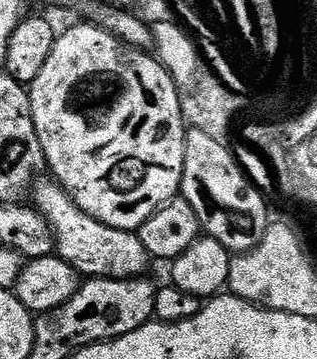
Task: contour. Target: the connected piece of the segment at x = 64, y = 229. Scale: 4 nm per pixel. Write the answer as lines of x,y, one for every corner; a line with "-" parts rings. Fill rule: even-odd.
35,182
33,206
46,219
59,259
72,265
79,276
91,279
132,279
143,274
146,266
152,263
150,255
144,249
140,237
133,231
112,229
96,221
74,204
70,192
57,182

